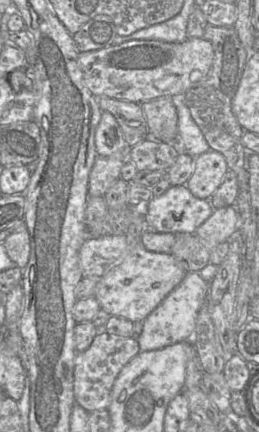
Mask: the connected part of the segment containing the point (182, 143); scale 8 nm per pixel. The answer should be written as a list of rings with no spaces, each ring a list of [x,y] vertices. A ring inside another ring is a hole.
[[[184,94],[174,95],[172,98],[174,99],[178,115],[177,144],[193,157],[207,152],[211,148],[205,140],[202,131],[192,118],[189,108],[185,103]]]

